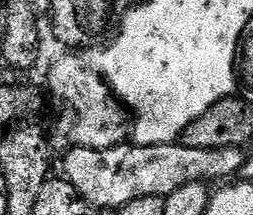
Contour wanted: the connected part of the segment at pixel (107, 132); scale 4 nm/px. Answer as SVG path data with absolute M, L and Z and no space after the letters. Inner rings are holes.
M64 56L53 64L48 74L48 86L54 108L54 134L50 139L55 149L86 147L110 150L125 143L127 125L125 128L119 112L109 103L112 100L111 91L93 67L88 68L76 56Z

